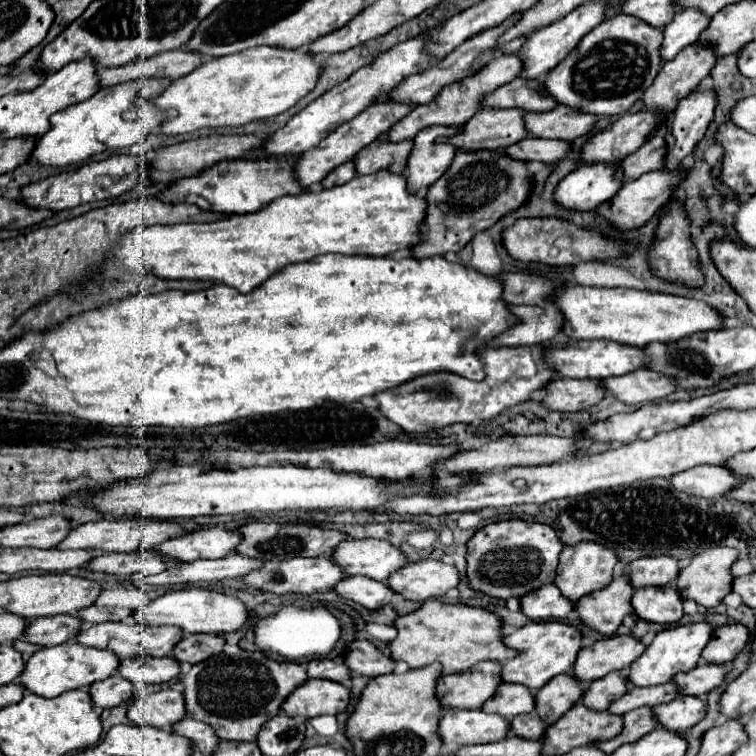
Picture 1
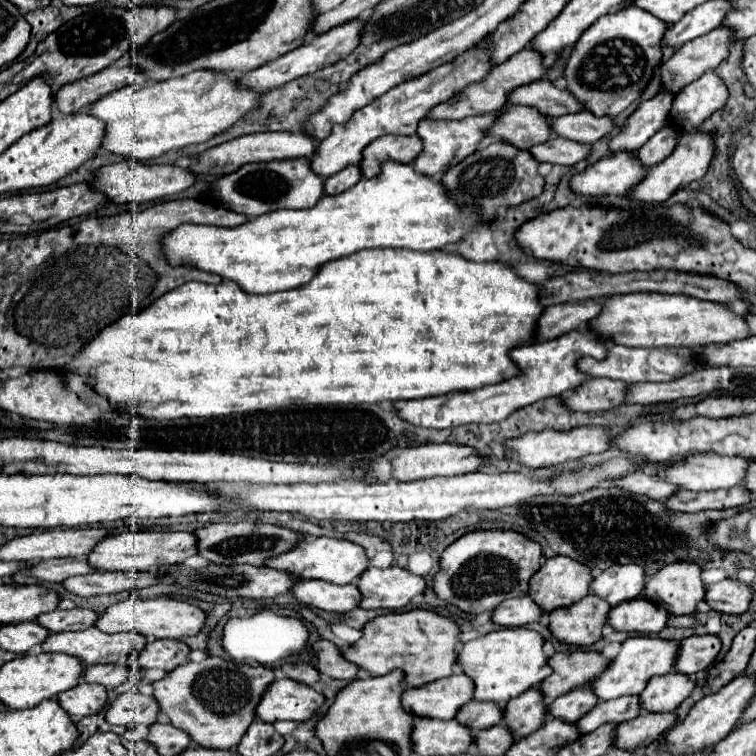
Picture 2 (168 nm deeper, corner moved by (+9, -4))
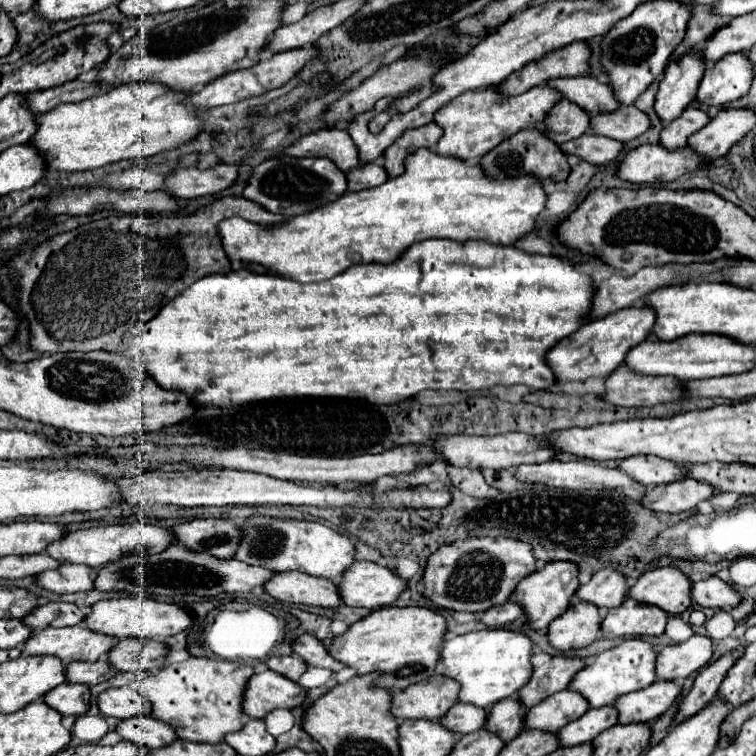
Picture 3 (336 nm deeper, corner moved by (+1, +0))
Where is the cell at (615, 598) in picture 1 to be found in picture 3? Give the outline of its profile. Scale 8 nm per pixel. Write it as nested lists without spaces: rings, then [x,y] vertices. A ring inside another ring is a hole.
[[[576,601],[548,625],[548,643],[558,651],[582,649],[600,635],[600,619],[596,605]]]

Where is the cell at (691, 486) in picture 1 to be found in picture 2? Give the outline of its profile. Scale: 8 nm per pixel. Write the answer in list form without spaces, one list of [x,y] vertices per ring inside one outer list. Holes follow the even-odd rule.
[[[636,471],[636,473],[616,481],[616,485],[628,487],[630,491],[648,495],[652,499],[664,499],[664,501],[680,489],[678,485],[674,485],[674,483],[662,479],[662,477],[656,477],[654,473],[648,473],[648,471]]]

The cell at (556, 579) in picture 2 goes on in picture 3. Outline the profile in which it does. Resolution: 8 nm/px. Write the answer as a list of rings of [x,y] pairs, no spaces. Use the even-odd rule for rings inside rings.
[[[552,561],[546,563],[546,567],[542,571],[536,571],[528,577],[524,577],[518,587],[514,589],[514,593],[510,595],[510,601],[520,605],[528,617],[528,625],[534,631],[544,631],[548,627],[548,623],[552,619],[556,619],[558,615],[564,613],[564,609],[568,609],[572,595],[578,589],[578,569],[576,563],[568,563],[568,561]]]

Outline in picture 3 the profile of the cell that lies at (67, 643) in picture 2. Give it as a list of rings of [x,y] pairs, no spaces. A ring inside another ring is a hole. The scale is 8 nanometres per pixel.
[[[82,625],[64,629],[40,629],[24,645],[22,655],[52,655],[64,665],[72,661],[96,661],[108,653],[108,647],[116,643],[108,635],[96,635]]]

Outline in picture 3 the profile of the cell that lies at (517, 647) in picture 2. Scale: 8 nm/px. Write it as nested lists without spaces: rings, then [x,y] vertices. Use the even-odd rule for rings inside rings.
[[[482,629],[446,641],[442,645],[438,663],[444,667],[442,675],[460,683],[460,701],[488,709],[500,699],[516,695],[528,683],[532,675],[530,657],[532,643],[526,635],[506,629]]]

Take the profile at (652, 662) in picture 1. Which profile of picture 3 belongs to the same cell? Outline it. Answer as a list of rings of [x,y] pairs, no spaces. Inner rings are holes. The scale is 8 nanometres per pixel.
[[[628,639],[628,641],[620,643],[618,647],[596,655],[584,669],[580,669],[574,675],[568,689],[580,693],[592,709],[612,705],[620,695],[640,691],[656,681],[654,661],[656,661],[656,651],[650,643],[646,643],[642,639]]]

